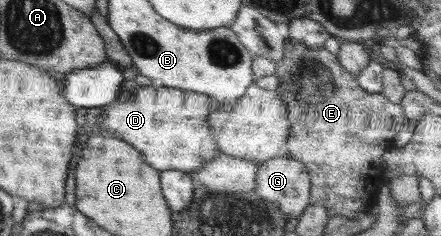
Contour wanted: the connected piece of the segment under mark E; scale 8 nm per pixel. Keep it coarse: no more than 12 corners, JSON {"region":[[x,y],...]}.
{"region":[[324,47],[276,64],[309,205],[357,220],[405,118]]}

